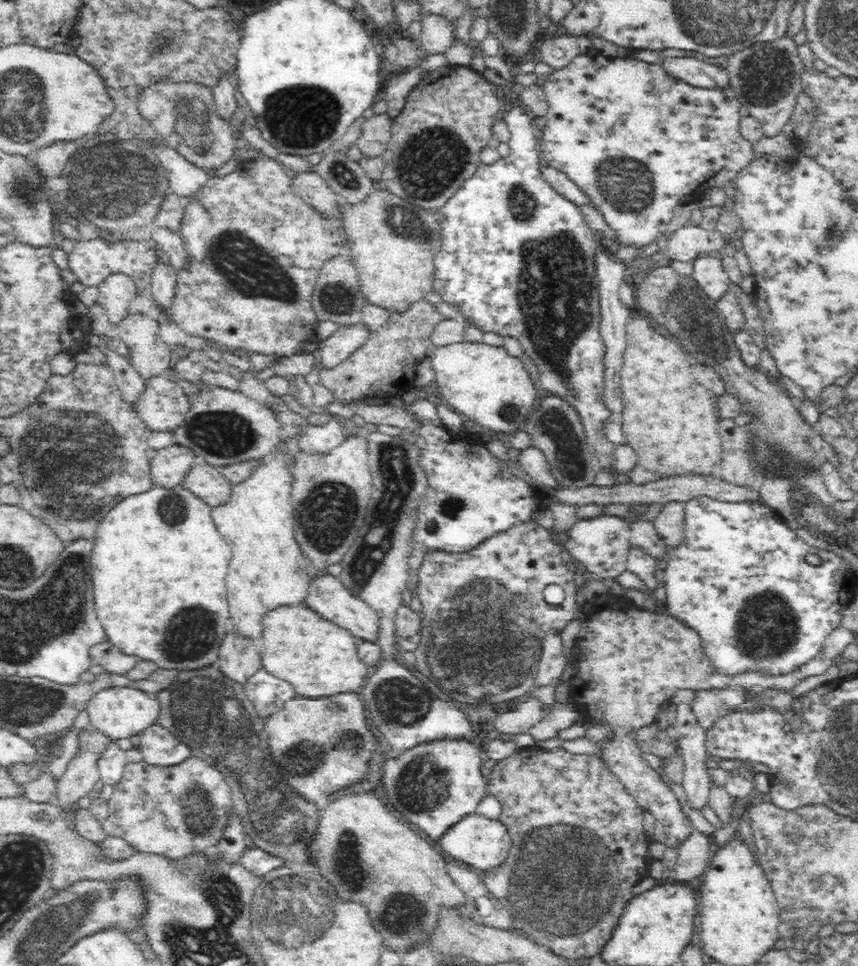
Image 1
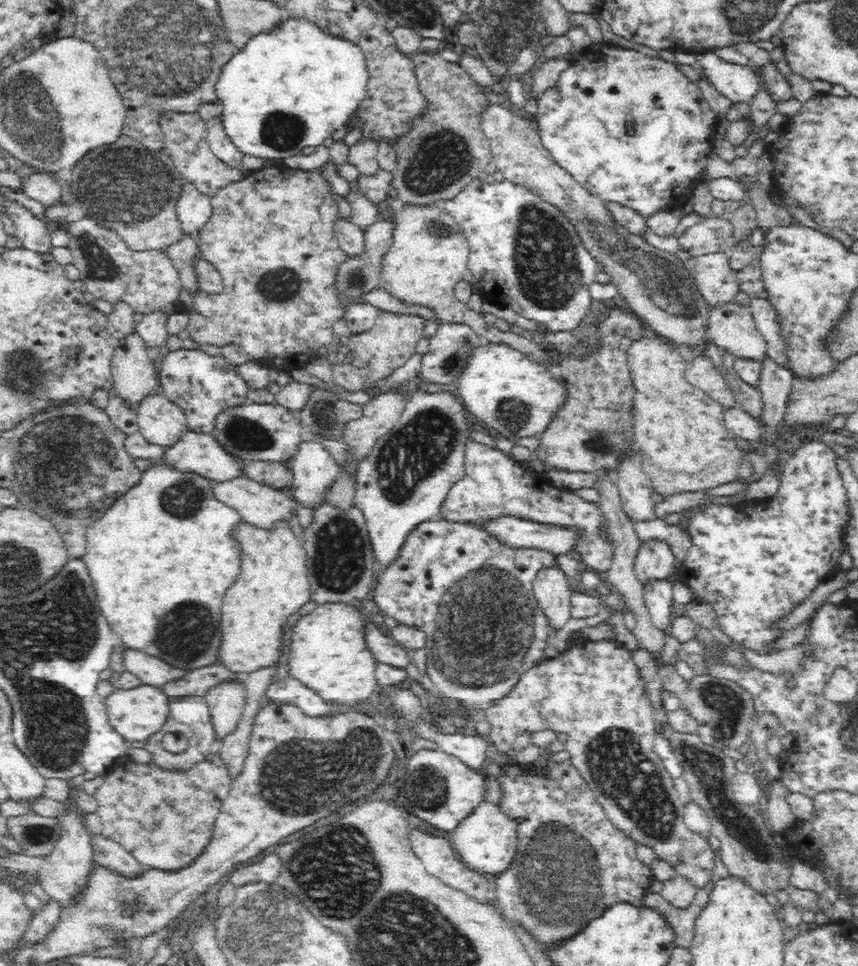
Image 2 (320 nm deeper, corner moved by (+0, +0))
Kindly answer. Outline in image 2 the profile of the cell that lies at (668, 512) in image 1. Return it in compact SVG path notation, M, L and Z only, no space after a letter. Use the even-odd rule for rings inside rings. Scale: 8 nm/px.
M650 539L640 544L634 562L634 574L642 581L672 578L678 565L666 540Z

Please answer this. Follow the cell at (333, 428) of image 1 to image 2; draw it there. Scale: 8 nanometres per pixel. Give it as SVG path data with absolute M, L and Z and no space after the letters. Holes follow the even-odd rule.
M304 440L288 464L293 473L291 498L309 509L323 502L328 486L340 472L335 457L315 440Z

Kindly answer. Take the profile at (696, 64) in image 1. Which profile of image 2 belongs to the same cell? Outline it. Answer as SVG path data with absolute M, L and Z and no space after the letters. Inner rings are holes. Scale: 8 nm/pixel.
M710 53L696 54L696 67L718 93L736 103L750 103L760 84L752 67L725 62Z

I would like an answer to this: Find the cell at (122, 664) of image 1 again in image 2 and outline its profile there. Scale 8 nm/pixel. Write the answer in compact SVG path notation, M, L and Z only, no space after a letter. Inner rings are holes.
M125 648L122 652L122 662L128 672L142 679L143 684L159 687L166 681L183 677L184 671L166 664L158 657L146 654L144 651Z

